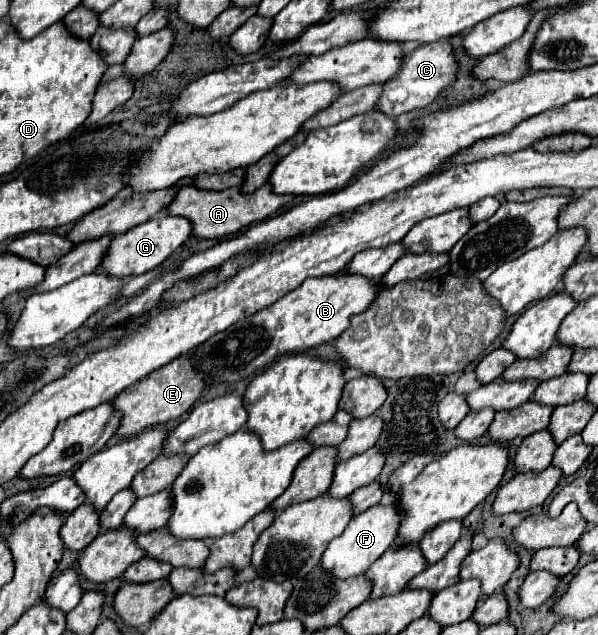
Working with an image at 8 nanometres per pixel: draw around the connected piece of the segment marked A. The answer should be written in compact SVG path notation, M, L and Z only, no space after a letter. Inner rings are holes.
M269 182L263 184L259 190L255 190L251 194L245 194L241 190L241 186L221 190L221 192L201 190L197 186L185 186L185 188L179 190L179 194L175 196L175 200L167 208L167 212L189 218L193 222L193 236L221 238L221 236L229 236L233 232L239 232L241 228L251 226L251 224L255 224L259 220L265 220L267 216L271 216L279 208L293 202L293 198L295 198L293 194L273 194Z

